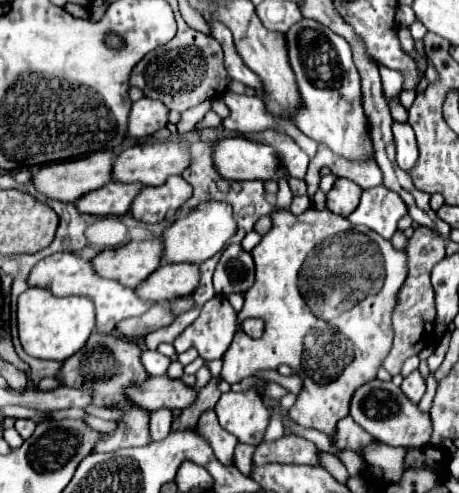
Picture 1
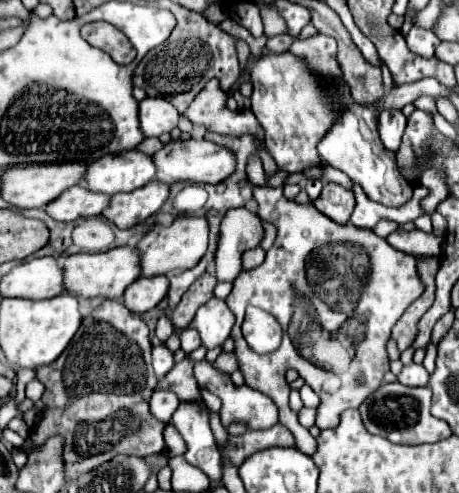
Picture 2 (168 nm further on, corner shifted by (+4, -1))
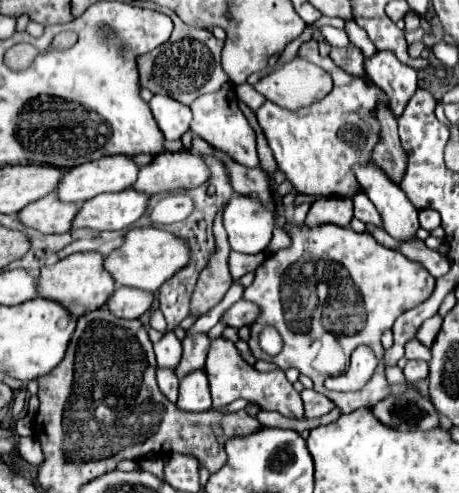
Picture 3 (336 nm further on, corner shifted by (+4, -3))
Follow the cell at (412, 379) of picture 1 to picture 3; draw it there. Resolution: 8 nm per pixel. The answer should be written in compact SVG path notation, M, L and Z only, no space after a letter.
M407 360L407 366L403 368L403 374L409 382L425 380L429 376L429 364L423 362L423 360Z

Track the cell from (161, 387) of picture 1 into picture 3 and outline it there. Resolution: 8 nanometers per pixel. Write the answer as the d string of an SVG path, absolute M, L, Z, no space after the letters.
M205 332L187 334L183 338L183 358L181 358L179 366L175 368L179 378L183 378L191 370L205 366L205 356L207 356L209 344L211 344L211 338Z

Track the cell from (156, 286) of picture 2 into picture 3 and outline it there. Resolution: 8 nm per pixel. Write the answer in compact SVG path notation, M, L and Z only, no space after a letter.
M117 288L113 296L109 296L109 300L105 302L105 308L113 312L113 316L117 318L133 320L139 318L143 312L147 312L151 308L151 302L153 302L151 292L137 288Z

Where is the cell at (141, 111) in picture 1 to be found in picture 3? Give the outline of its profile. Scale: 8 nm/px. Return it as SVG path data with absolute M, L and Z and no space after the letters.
M153 96L149 106L161 132L165 134L165 140L179 140L189 130L191 124L189 106L177 100L169 100L169 96Z

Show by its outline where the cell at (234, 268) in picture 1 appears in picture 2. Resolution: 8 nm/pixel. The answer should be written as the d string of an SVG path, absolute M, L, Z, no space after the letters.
M247 208L229 210L221 222L221 238L215 254L215 278L219 282L235 282L243 272L241 254L259 246L261 238L263 226L257 214Z

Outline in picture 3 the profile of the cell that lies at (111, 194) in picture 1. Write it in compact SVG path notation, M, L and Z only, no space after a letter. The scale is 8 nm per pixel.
M49 194L25 206L17 212L17 218L23 226L35 228L43 234L63 234L71 230L71 220L77 214L77 208L77 204L65 204L57 194Z

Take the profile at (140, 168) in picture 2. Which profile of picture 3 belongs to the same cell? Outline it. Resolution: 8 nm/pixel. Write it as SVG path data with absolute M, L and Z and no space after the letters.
M103 156L99 160L93 162L85 162L79 164L71 170L67 170L63 174L61 184L57 186L57 196L61 202L73 202L73 204L83 204L85 200L91 200L97 194L103 192L121 192L125 188L131 188L131 184L137 180L137 172L139 168L135 166L135 162L129 156Z

